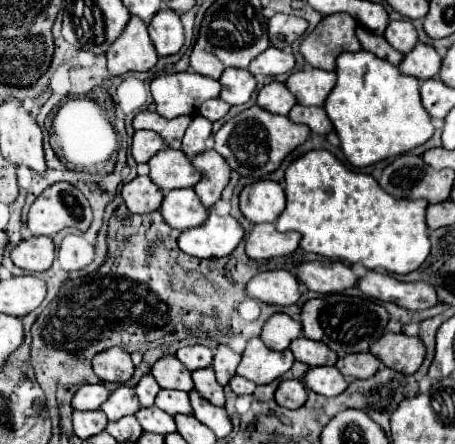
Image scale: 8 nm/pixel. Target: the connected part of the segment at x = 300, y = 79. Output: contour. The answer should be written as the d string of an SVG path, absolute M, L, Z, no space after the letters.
M318 68L292 72L286 80L286 88L296 96L298 104L302 106L322 106L334 84L336 74Z

